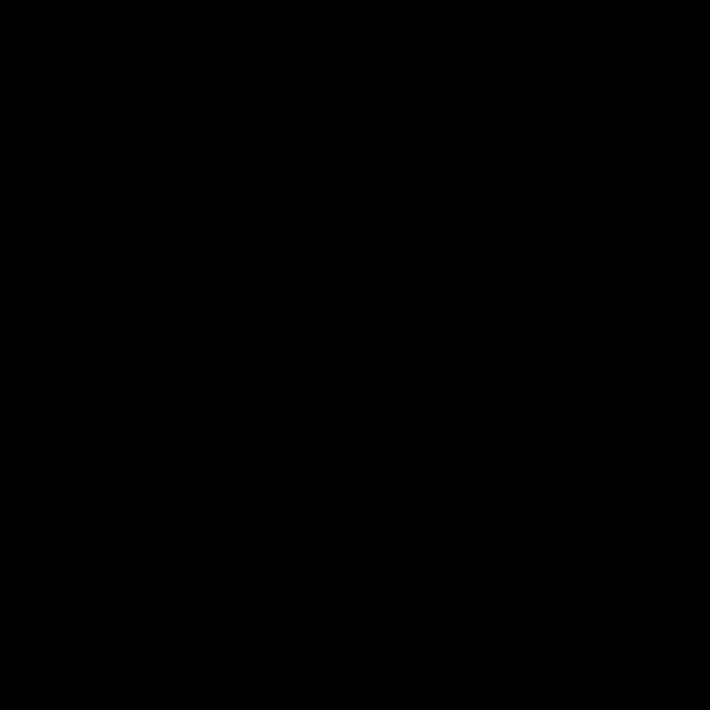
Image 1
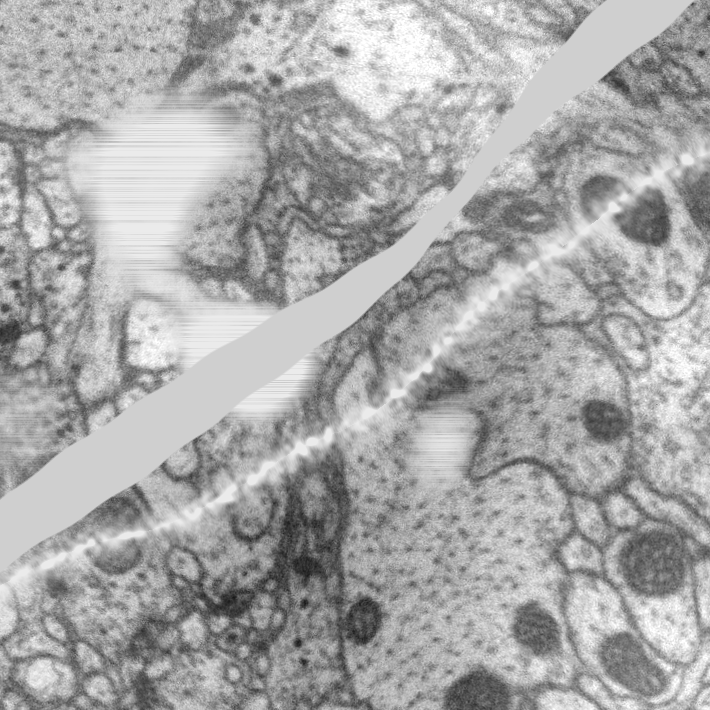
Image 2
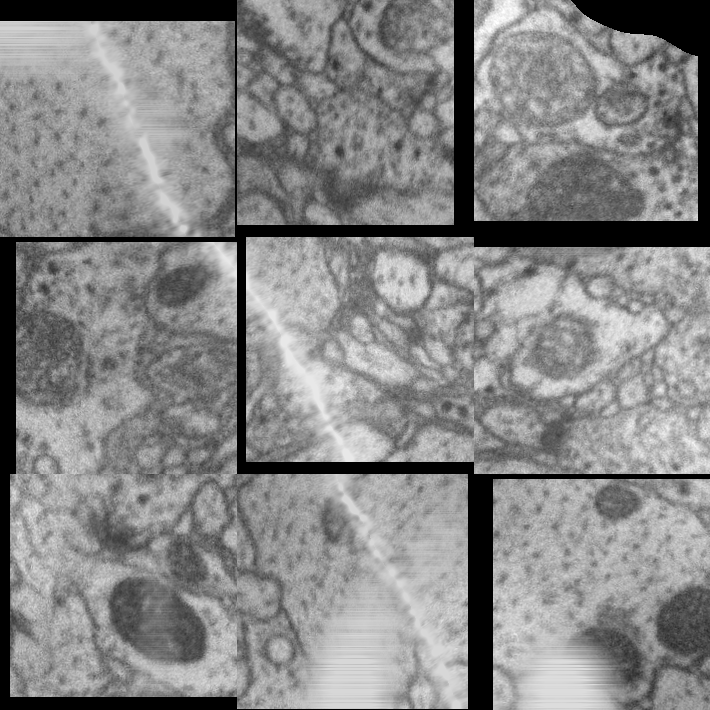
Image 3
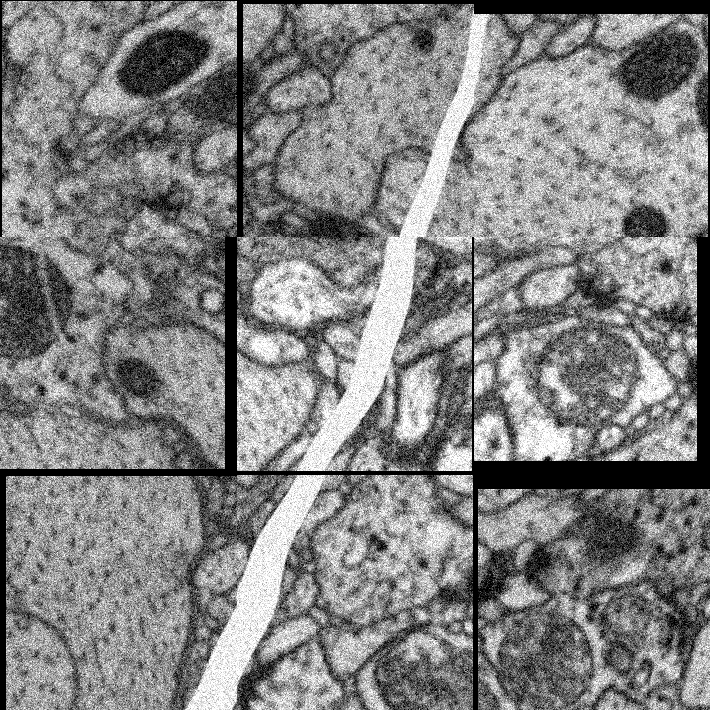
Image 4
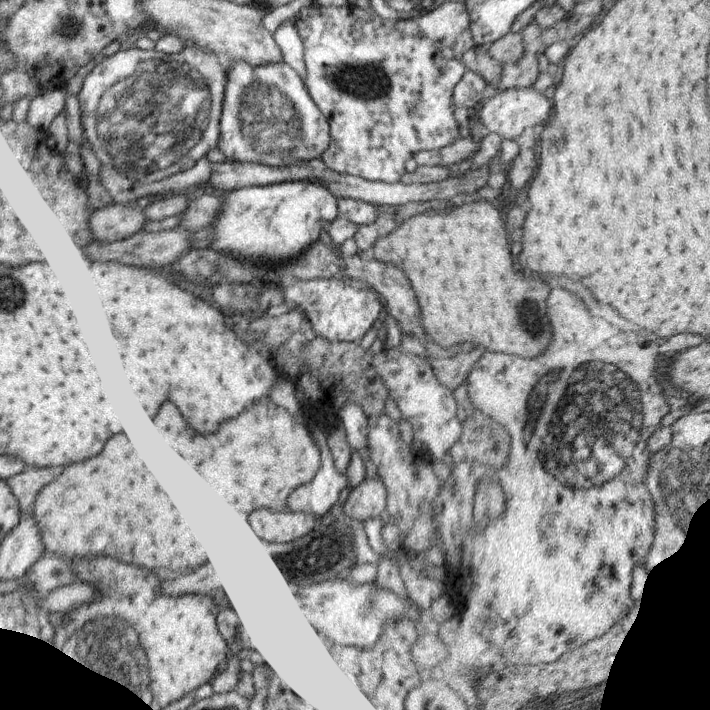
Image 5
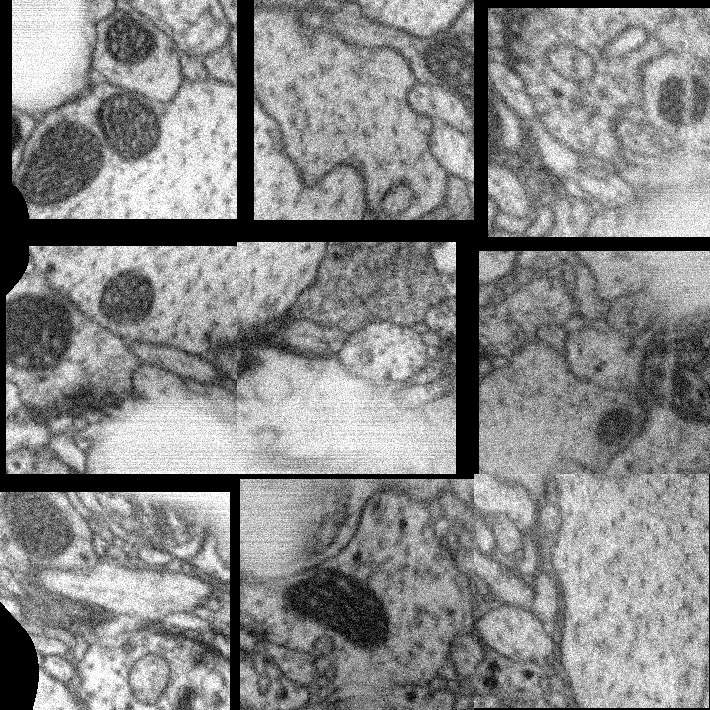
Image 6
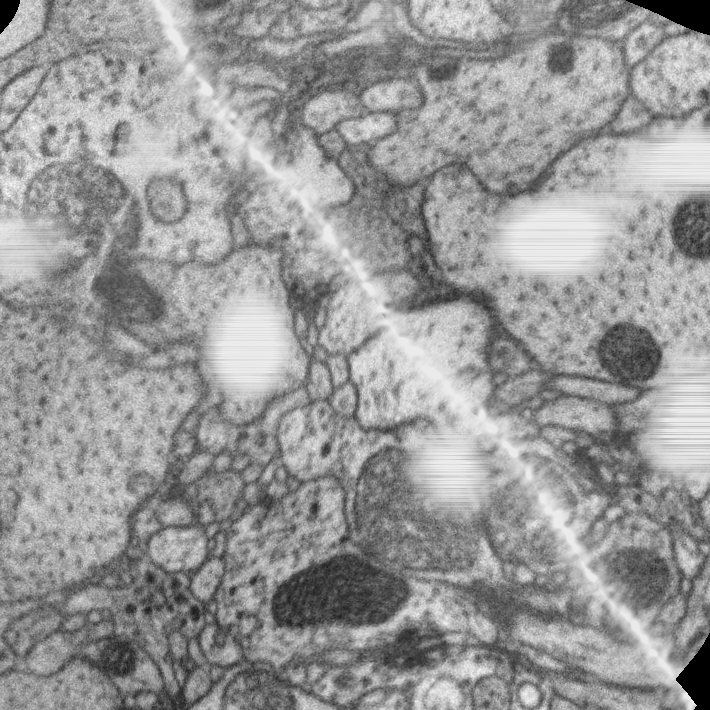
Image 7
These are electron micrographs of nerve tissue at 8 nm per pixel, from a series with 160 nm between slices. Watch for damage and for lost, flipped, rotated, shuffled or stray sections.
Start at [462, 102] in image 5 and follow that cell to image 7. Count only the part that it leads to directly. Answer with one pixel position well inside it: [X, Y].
[205, 584]

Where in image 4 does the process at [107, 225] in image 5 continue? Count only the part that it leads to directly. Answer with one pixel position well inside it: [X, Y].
[548, 288]

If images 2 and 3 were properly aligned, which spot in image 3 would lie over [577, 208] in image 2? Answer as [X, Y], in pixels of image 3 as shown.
[156, 578]

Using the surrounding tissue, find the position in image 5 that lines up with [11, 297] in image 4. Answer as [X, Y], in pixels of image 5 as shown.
[583, 413]

